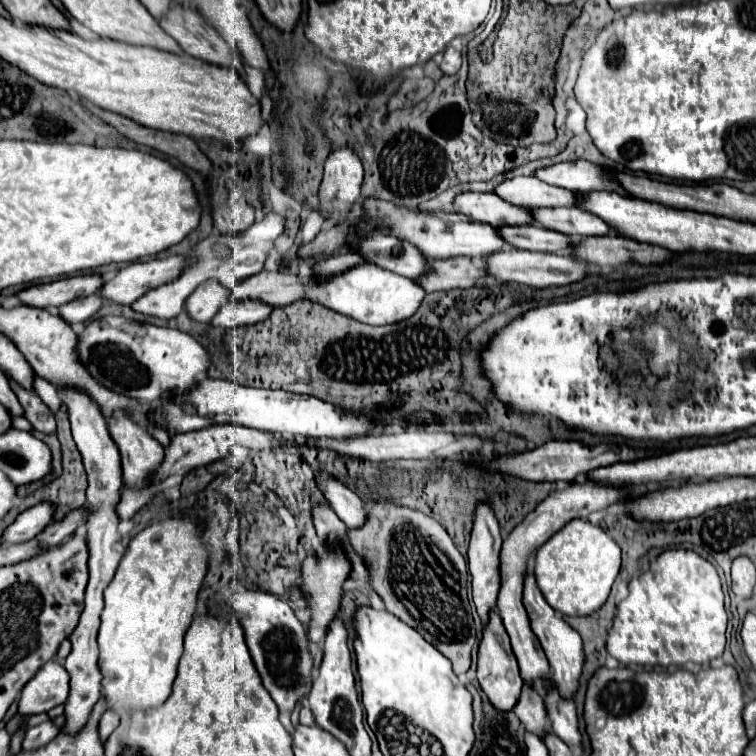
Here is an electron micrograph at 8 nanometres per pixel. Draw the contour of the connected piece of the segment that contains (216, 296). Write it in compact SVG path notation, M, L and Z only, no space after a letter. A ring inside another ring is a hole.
M204 282L198 286L186 300L186 314L196 322L210 322L210 318L218 312L218 306L226 304L226 286L218 286L218 282Z

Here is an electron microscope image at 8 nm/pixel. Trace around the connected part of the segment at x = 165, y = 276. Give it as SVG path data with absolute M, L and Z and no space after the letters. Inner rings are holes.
M186 256L128 264L118 270L110 282L104 282L98 292L110 302L130 304L134 298L140 298L140 294L150 290L150 286L160 286L174 280L182 272L182 266L186 266Z

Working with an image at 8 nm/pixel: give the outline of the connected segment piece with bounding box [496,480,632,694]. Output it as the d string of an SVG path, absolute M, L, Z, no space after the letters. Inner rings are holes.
M592 480L572 482L562 490L554 490L544 502L540 502L536 506L536 510L530 512L524 518L524 522L520 526L516 526L502 544L502 552L500 552L502 586L500 586L500 594L496 600L496 608L498 608L498 614L502 614L506 632L510 634L512 648L518 658L524 684L544 686L544 688L540 688L542 694L546 694L552 688L552 678L550 678L550 666L546 662L546 656L542 654L538 638L534 638L534 632L530 630L530 622L528 622L526 610L522 606L522 570L526 570L526 566L530 564L532 552L540 544L544 544L552 534L556 534L564 524L568 524L574 518L588 518L590 512L606 510L610 504L614 504L618 500L626 500L626 498L632 498L632 490L622 490L622 486L610 486L606 482L592 482Z

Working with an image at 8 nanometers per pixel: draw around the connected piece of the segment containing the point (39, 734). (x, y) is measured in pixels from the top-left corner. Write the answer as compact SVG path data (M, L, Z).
M46 720L46 722L40 722L36 726L32 726L28 732L26 732L26 738L24 738L24 744L22 748L24 750L34 750L34 748L40 748L44 744L48 744L56 734L60 732L60 728L52 722L52 720Z

